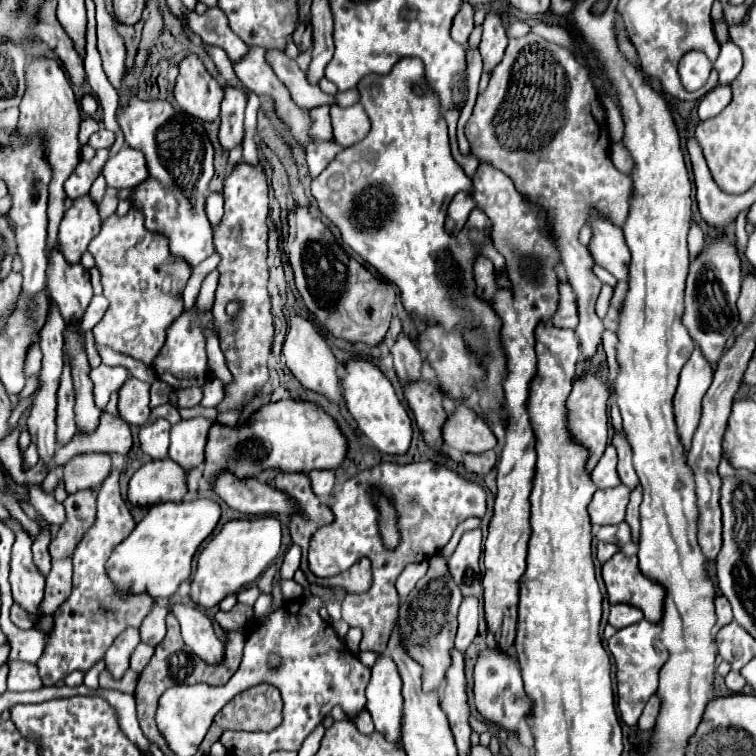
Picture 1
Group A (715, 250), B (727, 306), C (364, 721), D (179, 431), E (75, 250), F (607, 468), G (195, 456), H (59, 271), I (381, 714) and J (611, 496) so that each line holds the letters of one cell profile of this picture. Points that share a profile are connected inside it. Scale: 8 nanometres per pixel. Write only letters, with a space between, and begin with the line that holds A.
A B
C
D G
E
F
H
I
J

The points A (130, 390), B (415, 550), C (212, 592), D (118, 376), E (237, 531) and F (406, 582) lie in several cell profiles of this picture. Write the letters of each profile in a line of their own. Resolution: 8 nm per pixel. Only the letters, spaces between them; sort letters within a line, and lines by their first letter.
A
B
C E
D
F

